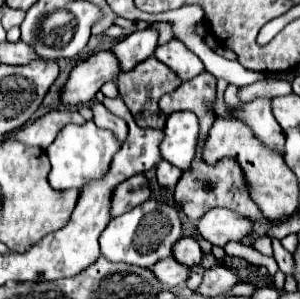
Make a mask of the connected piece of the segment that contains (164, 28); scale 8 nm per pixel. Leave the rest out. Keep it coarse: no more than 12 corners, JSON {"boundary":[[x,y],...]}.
{"boundary":[[152,23],[152,29],[160,33],[158,45],[166,45],[174,39],[168,23]]}

